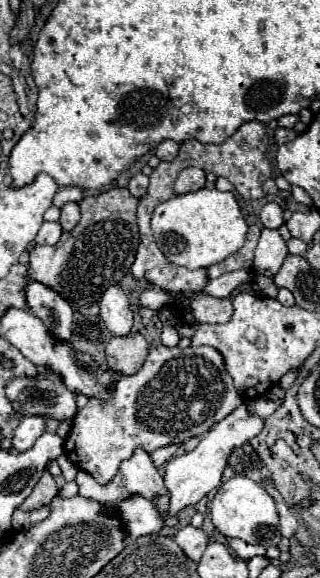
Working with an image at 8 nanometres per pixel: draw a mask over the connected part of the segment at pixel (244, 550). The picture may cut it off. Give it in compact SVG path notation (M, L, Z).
M230 538L228 544L230 544L230 548L232 548L242 560L250 560L250 558L262 556L262 554L266 552L260 544L258 544L258 546L252 546L252 544L248 544L248 542L244 542L244 540L238 540L238 538Z

